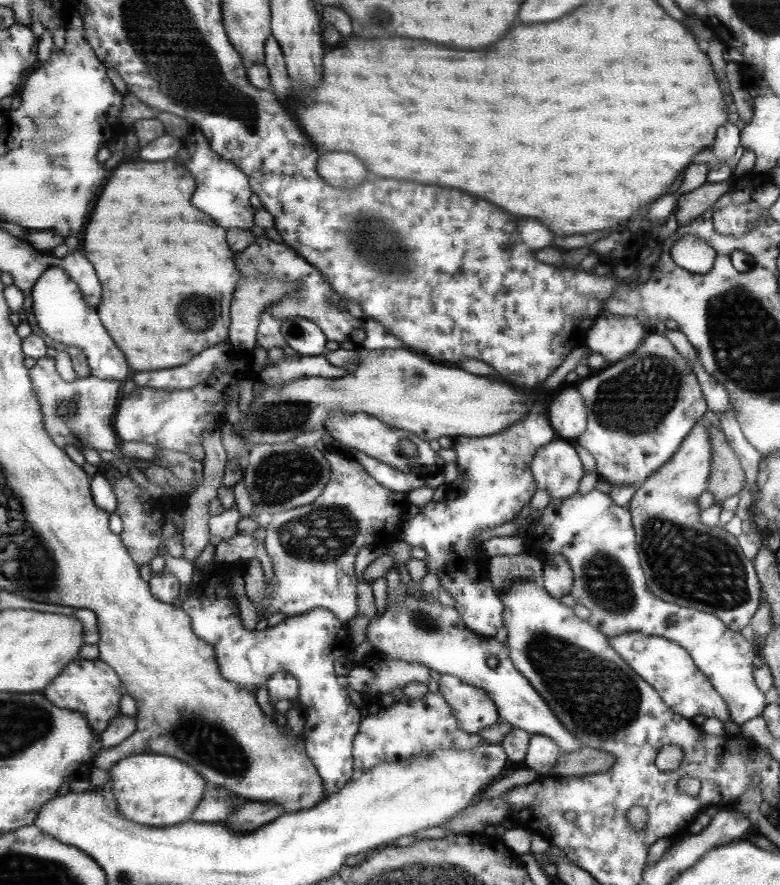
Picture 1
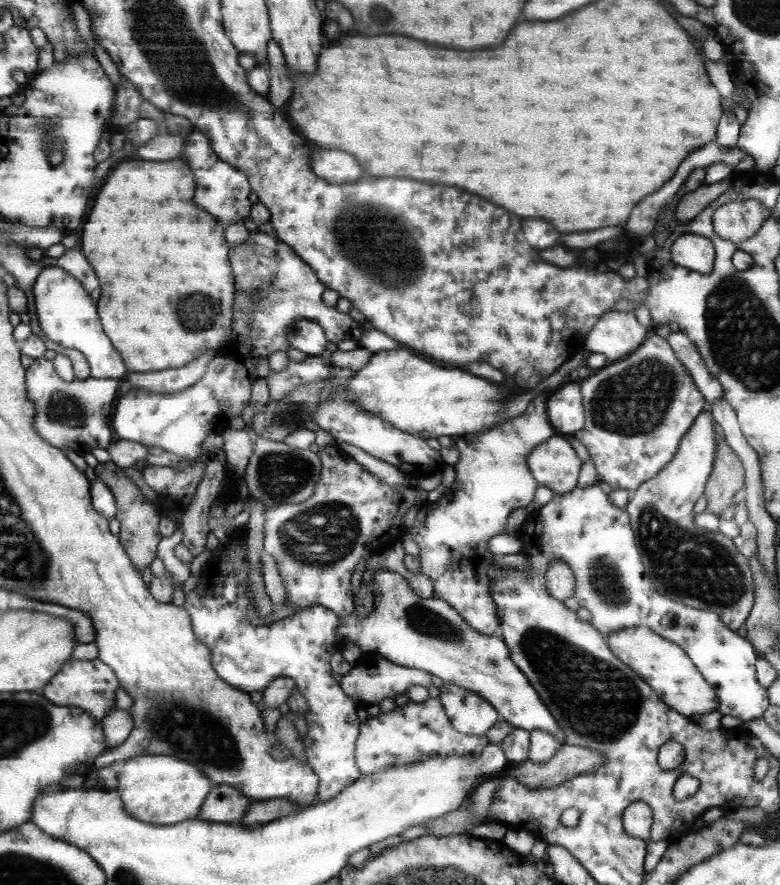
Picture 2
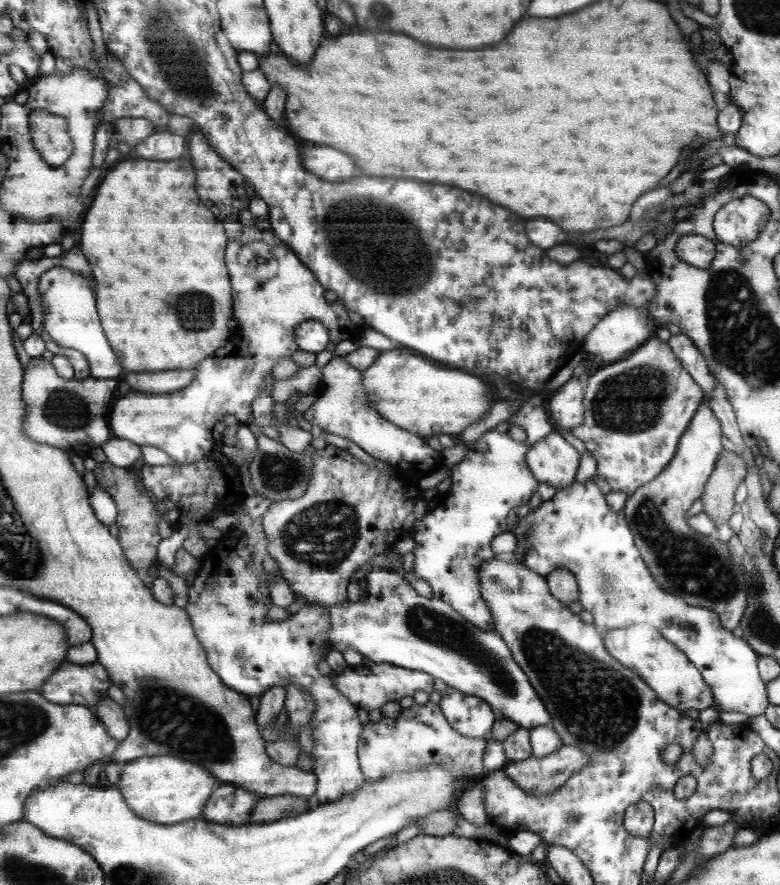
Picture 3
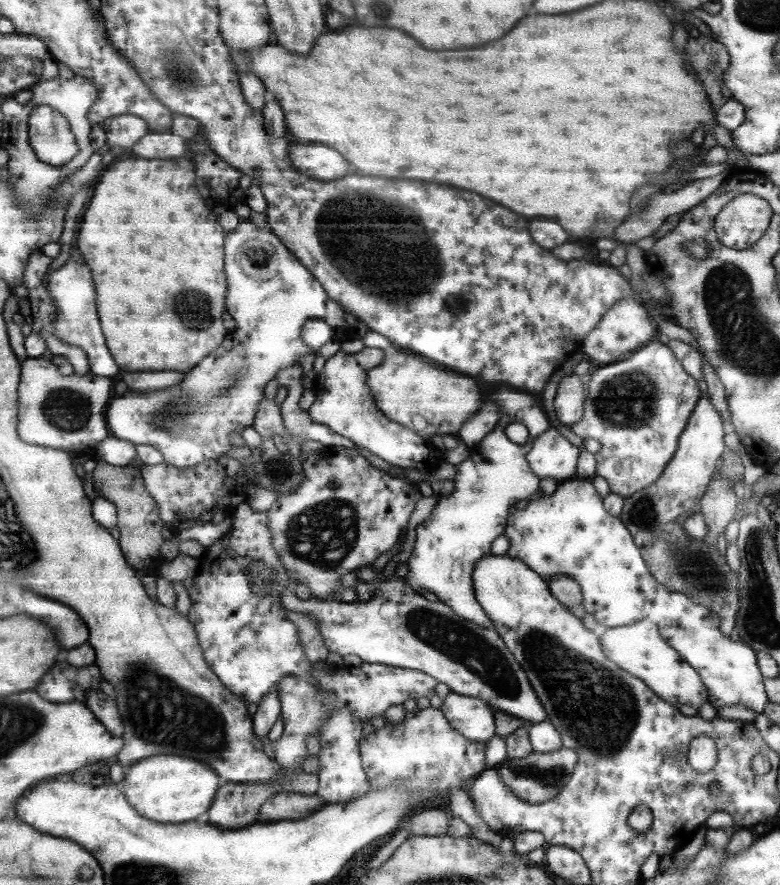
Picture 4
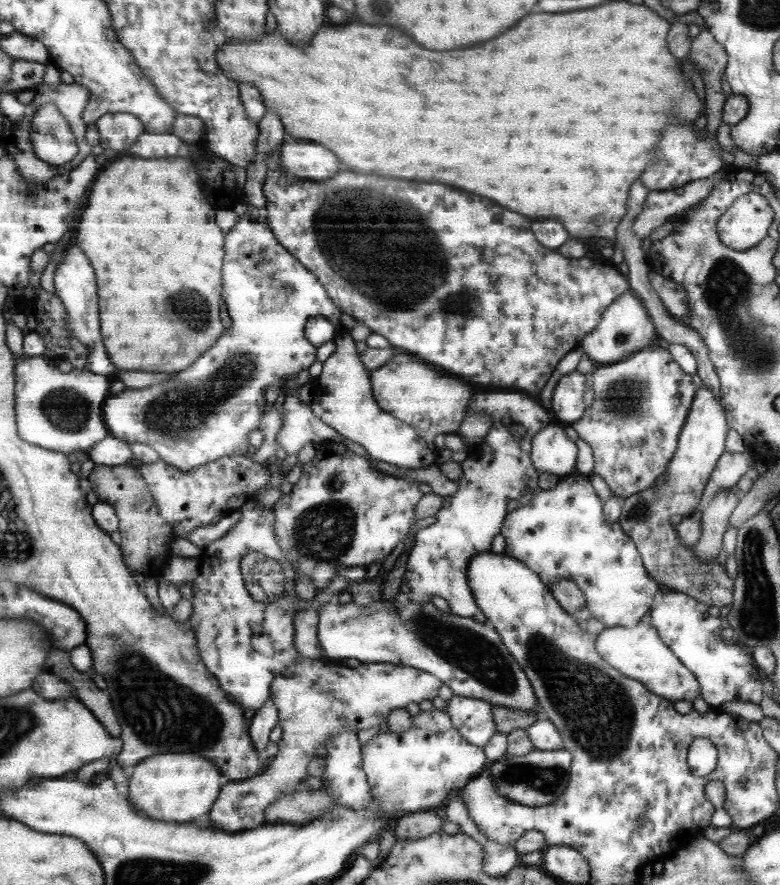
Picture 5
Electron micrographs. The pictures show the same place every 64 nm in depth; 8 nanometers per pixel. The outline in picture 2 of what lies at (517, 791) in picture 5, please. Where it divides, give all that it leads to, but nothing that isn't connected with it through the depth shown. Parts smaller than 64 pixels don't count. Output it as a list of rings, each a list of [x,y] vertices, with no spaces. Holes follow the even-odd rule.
[[[563,744],[560,750],[546,762],[534,762],[529,758],[512,764],[511,776],[528,788],[550,788],[572,780],[576,775],[592,772],[602,766],[604,757],[590,748]]]

